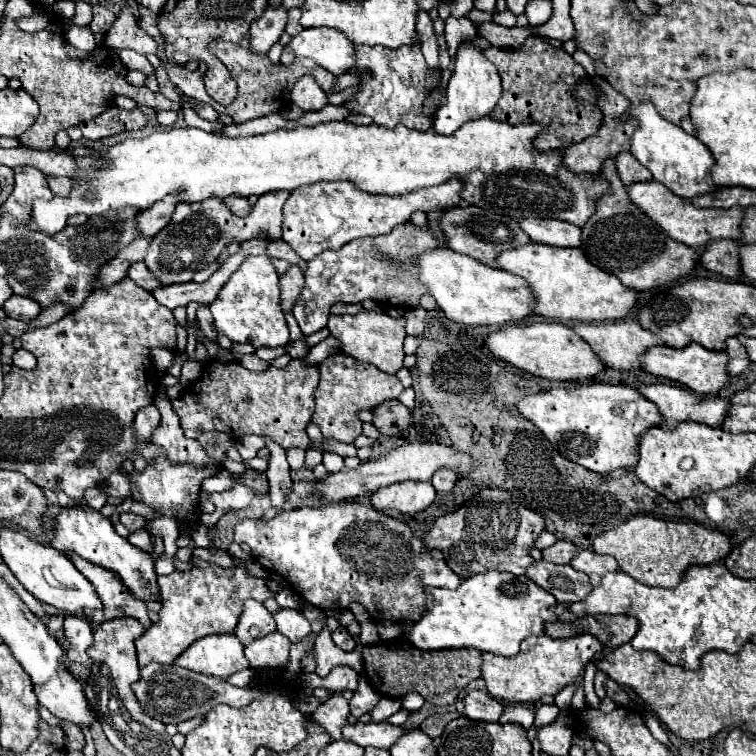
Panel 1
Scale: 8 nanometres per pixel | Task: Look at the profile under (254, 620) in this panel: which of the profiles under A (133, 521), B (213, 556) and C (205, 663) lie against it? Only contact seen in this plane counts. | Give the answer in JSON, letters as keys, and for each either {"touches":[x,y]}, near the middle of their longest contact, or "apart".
{"A":"apart","B":"apart","C":{"touches":[239,638]}}

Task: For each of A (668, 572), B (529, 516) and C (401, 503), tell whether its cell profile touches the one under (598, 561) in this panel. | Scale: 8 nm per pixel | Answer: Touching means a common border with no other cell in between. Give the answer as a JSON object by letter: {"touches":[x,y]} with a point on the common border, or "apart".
{"A":{"touches":[608,555]},"B":"apart","C":"apart"}

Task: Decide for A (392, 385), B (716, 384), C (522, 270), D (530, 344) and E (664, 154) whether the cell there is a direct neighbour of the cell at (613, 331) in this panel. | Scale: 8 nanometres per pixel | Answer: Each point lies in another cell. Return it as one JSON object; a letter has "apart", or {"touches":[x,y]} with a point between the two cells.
{"A":"apart","B":{"touches":[644,350]},"C":{"touches":[597,322]},"D":{"touches":[588,345]},"E":"apart"}

